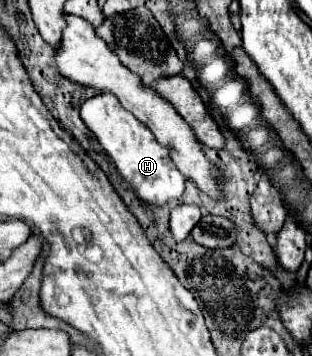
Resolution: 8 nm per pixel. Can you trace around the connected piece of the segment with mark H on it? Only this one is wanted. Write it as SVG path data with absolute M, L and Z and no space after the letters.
M100 93L100 95L84 101L82 109L80 109L80 117L86 123L86 127L96 135L96 139L100 141L104 151L114 159L118 173L134 187L136 195L142 201L152 203L152 205L164 205L170 199L180 201L180 197L184 193L186 177L174 165L170 151L166 147L162 147L160 143L156 143L152 131L144 123L140 123L130 111L126 111L118 103L116 95Z

